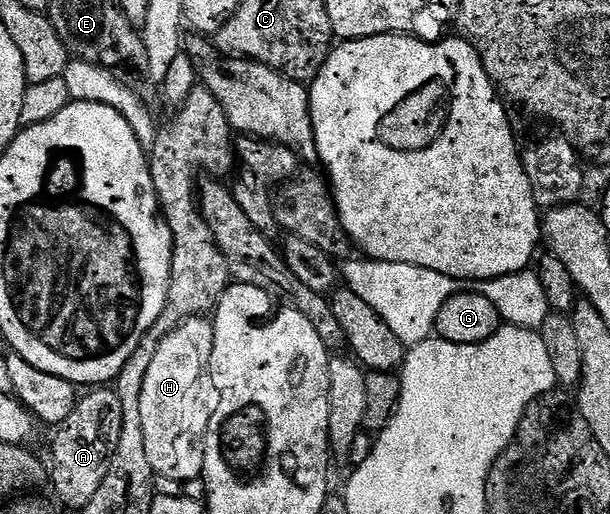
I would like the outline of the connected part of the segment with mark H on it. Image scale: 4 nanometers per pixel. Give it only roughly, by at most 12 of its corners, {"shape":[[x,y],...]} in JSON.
{"shape":[[212,320],[160,341],[142,382],[152,471],[201,479],[220,391]]}

